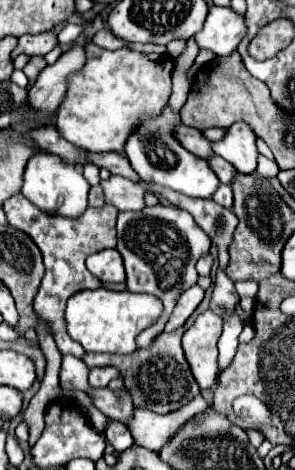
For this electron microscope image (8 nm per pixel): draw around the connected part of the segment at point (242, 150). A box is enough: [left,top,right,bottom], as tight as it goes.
[211,122,259,174]

